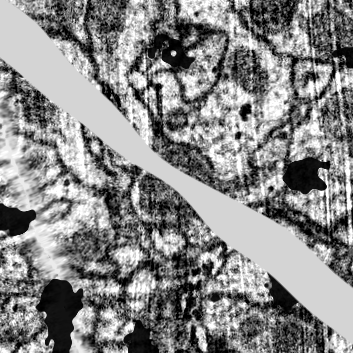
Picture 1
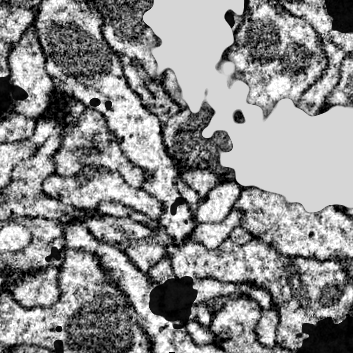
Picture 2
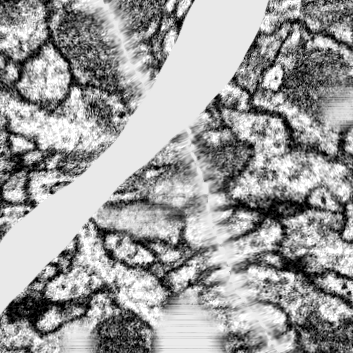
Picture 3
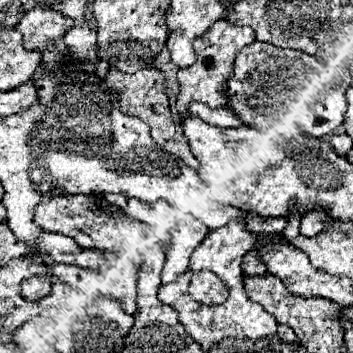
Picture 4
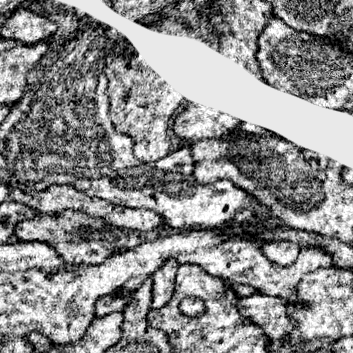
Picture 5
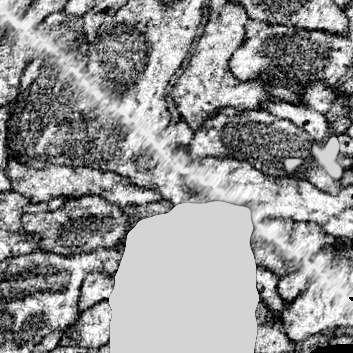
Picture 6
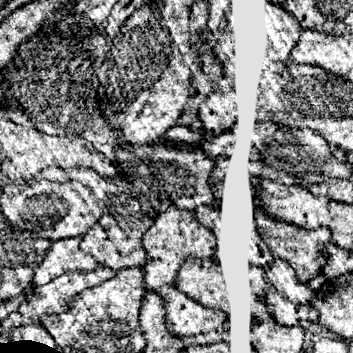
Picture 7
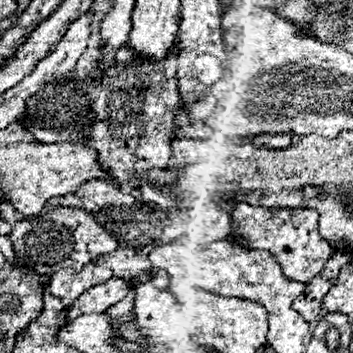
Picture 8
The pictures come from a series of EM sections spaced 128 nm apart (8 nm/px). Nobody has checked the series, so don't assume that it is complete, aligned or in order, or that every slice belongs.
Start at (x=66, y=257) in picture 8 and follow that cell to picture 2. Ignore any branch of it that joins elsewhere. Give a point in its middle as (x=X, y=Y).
(x=107, y=187)

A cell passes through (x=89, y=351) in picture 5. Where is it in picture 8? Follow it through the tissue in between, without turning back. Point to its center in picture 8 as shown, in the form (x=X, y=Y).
(x=97, y=300)

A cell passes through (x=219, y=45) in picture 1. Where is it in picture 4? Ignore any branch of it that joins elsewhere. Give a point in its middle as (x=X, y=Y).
(x=204, y=82)

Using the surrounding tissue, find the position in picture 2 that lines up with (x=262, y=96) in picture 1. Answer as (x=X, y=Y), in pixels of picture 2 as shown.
(x=282, y=62)

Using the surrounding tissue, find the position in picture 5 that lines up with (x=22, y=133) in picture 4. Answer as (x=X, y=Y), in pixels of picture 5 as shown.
(x=17, y=146)

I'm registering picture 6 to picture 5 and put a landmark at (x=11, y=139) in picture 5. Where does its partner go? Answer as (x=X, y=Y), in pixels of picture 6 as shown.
(x=20, y=130)

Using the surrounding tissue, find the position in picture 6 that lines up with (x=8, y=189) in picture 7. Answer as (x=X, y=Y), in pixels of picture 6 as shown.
(x=24, y=220)

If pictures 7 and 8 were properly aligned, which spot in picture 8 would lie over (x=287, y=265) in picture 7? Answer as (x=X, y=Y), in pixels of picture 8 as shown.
(x=281, y=259)

